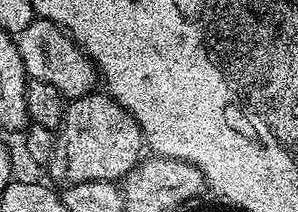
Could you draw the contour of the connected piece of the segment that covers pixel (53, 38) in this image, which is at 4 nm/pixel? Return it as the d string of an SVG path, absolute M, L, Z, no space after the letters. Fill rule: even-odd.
M39 18L32 20L30 26L26 26L26 30L20 32L17 48L22 56L22 64L25 66L28 80L46 82L49 86L54 86L54 90L58 90L61 96L69 101L89 96L90 93L97 91L96 65L76 45L76 41L68 35L67 31L59 28L54 22Z

